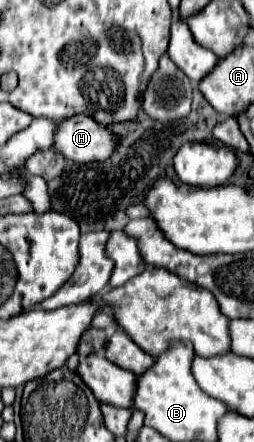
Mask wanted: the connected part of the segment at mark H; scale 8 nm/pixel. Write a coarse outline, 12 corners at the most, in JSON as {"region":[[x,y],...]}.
{"region":[[88,115],[60,123],[54,149],[76,163],[110,159],[120,137]]}

